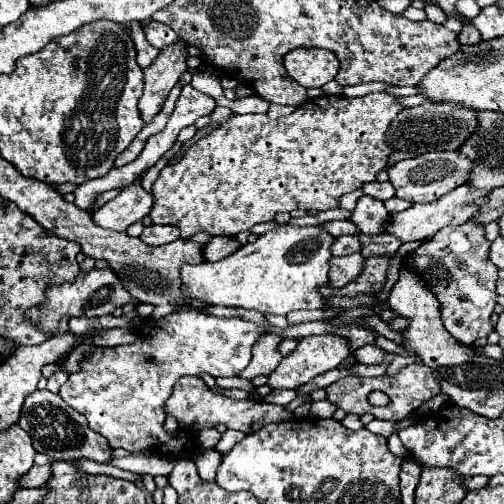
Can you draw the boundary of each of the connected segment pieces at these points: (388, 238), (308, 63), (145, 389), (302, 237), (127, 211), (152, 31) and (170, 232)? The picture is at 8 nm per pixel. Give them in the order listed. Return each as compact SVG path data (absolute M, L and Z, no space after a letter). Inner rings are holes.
M359 235L361 239L361 255L389 255L401 247L401 241L393 235Z
M293 49L285 55L283 65L287 73L305 89L323 87L327 81L335 79L339 71L337 57L325 49Z
M171 313L159 321L147 319L141 329L135 331L137 341L131 345L117 345L117 347L97 347L93 349L93 357L83 363L79 373L69 375L67 383L61 385L59 397L73 407L75 411L83 413L89 421L89 427L97 433L101 433L113 449L123 447L127 451L143 451L145 447L169 455L173 459L185 459L191 457L195 451L193 433L187 429L177 429L173 435L167 435L163 431L163 403L171 395L171 389L175 381L183 375L201 375L211 373L213 377L233 377L235 373L243 371L251 361L251 347L253 343L265 335L267 331L263 327L257 327L255 323L231 317L231 319L219 319L213 315L203 313ZM147 357L153 361L149 363Z
M283 225L269 231L257 241L239 247L233 255L215 261L191 265L183 263L179 269L181 295L205 305L253 309L263 315L287 315L297 309L321 309L323 301L317 287L327 283L329 257L333 237L317 227L289 227Z
M127 185L115 199L107 201L93 213L93 221L103 229L125 231L131 223L141 221L153 207L153 197L141 185Z
M151 21L145 29L145 37L147 41L157 47L157 49L163 49L163 47L169 47L173 43L177 43L177 33L173 33L173 29L165 27L165 23L159 23L159 21Z
M149 225L145 227L145 231L141 233L141 239L149 245L165 245L169 241L177 241L179 239L179 231L177 227L169 227L169 225Z

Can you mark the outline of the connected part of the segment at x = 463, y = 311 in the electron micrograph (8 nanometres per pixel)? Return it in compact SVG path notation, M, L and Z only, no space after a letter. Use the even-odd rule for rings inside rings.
M469 219L463 225L441 229L401 259L401 267L417 273L433 295L437 295L441 305L441 321L459 343L469 345L493 331L491 315L497 303L495 281L499 269L489 263L489 247L491 241L485 239L485 229Z

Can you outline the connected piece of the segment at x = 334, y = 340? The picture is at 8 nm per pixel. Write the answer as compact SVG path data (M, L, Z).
M323 333L323 335L303 337L299 341L297 349L289 357L285 357L279 363L279 367L269 375L267 385L271 389L295 389L295 387L311 381L315 375L325 373L329 369L335 369L349 355L353 355L353 349L351 349L351 343L349 343L347 337L341 337L341 335L335 335L335 333Z

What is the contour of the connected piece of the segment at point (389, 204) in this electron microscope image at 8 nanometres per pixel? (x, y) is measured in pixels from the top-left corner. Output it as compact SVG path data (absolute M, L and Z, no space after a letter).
M391 197L391 199L387 199L383 205L385 205L385 209L387 209L389 213L397 213L397 211L403 211L403 209L409 209L409 207L411 207L409 201L399 199L399 197Z

